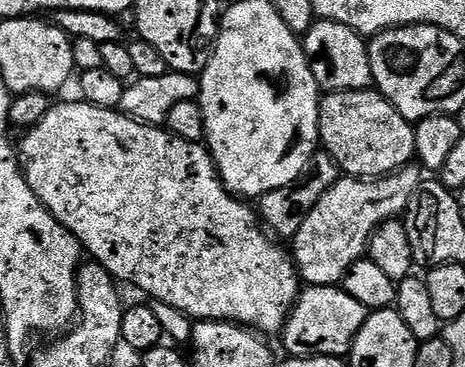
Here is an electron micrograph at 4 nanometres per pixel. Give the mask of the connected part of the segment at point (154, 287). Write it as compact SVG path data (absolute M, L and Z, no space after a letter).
M83 100L75 101L64 102L61 106L53 105L46 112L46 116L38 120L38 124L27 127L23 131L24 139L21 142L19 139L18 142L18 157L20 168L24 171L24 179L30 184L34 196L38 196L41 204L80 241L87 257L97 262L102 268L106 268L106 272L110 272L117 283L129 282L130 285L137 286L142 293L149 294L147 296L149 299L170 304L170 308L178 308L178 312L187 314L193 320L236 322L264 336L279 335L283 331L292 305L300 296L302 279L296 273L289 251L285 247L283 250L280 247L283 245L266 233L257 211L253 207L251 210L248 207L251 205L247 201L241 200L231 190L226 189L207 149L199 142L187 142L181 138L175 138L173 134L168 133L167 129L148 126L145 122L135 122L132 118L121 114L119 109L107 110Z

